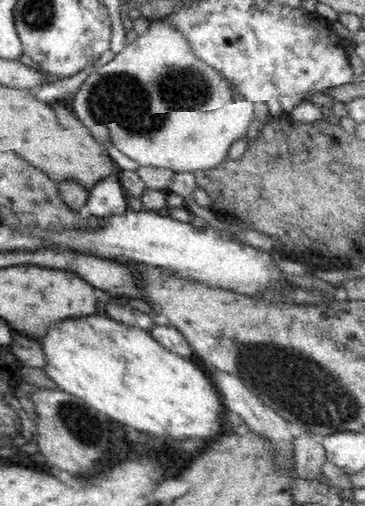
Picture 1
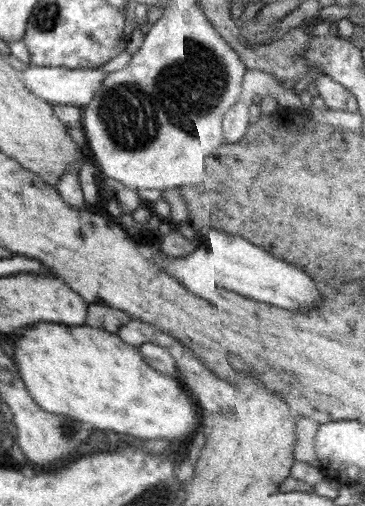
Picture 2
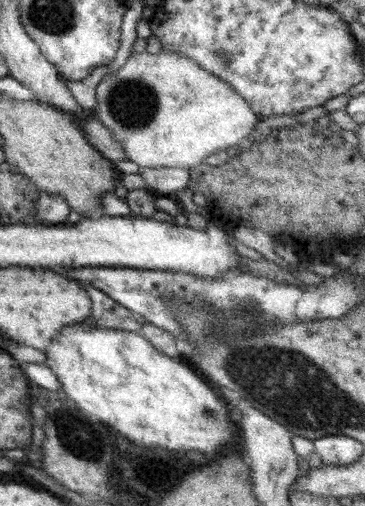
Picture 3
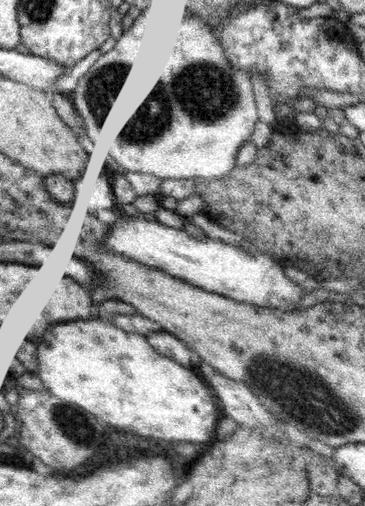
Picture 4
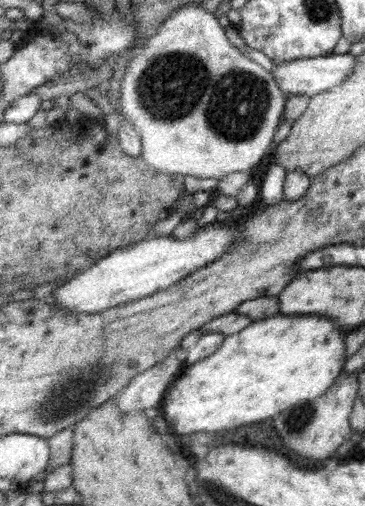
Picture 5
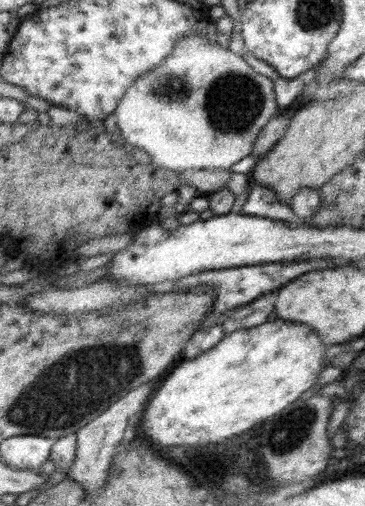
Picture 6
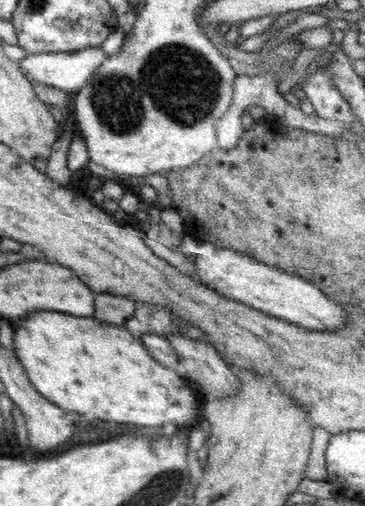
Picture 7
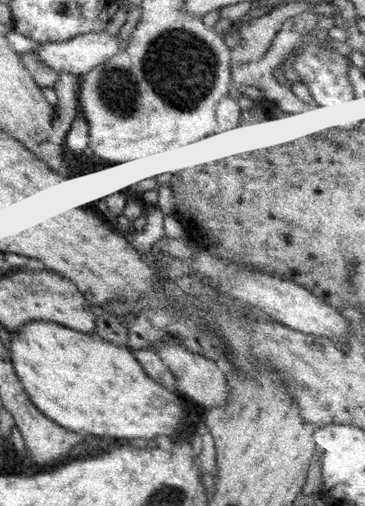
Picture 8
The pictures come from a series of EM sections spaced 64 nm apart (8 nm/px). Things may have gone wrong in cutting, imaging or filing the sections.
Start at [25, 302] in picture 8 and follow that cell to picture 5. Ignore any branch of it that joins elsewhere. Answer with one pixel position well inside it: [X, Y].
[351, 296]

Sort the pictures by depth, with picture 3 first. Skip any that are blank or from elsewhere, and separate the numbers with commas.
3, 6, 1, 4, 5, 2, 7, 8

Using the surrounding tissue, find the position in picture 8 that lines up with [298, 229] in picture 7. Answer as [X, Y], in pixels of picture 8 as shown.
[303, 233]

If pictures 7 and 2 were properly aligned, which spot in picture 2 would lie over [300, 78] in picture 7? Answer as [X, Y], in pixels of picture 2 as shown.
[308, 70]

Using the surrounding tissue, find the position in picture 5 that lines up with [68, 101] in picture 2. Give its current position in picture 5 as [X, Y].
[298, 90]

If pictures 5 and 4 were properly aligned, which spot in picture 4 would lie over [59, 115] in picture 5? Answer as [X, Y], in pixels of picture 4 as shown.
[319, 121]

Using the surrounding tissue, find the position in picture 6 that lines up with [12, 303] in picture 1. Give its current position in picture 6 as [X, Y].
[362, 306]

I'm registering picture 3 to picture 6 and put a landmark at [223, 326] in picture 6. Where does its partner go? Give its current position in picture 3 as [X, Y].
[141, 326]

